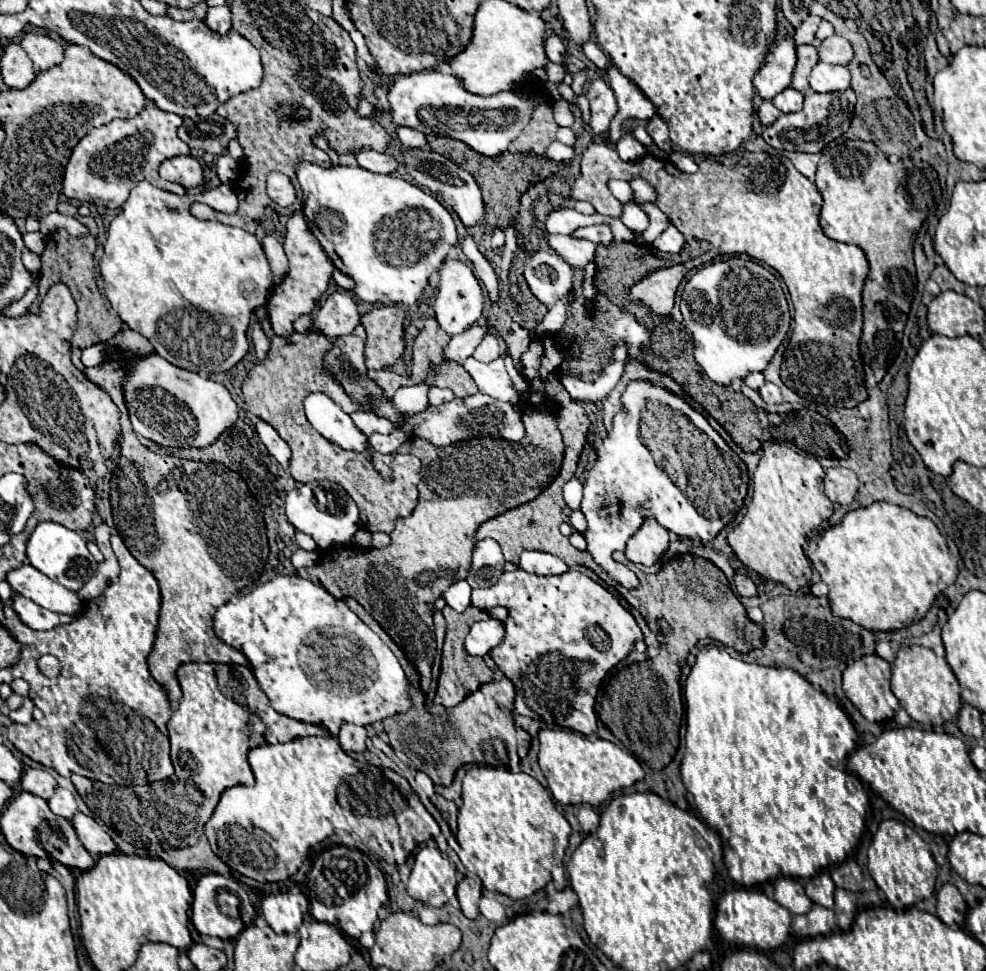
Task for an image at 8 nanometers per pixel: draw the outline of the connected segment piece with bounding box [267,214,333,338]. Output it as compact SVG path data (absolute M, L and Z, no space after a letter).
M293 214L287 222L287 234L283 238L283 248L289 258L289 272L285 274L285 280L281 280L279 284L275 284L271 288L271 294L267 300L267 314L269 314L273 332L277 336L289 338L293 334L293 322L301 314L311 314L313 308L317 306L317 302L321 300L321 296L325 294L331 272L333 272L333 262L321 248L319 240L309 230L307 220L297 214Z

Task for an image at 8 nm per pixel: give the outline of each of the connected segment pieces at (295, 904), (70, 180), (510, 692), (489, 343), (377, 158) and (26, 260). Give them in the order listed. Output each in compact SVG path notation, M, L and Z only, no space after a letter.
M298 885L293 886L286 892L266 895L261 901L261 912L263 912L267 924L277 934L295 934L299 930L303 917L309 912L309 909L310 903Z
M145 106L135 118L113 120L111 124L93 128L79 144L73 148L69 164L63 176L63 194L81 202L91 202L105 208L121 208L129 198L129 192L141 182L147 180L153 186L179 194L185 194L181 184L171 184L161 180L159 166L167 158L191 154L187 142L177 136L177 130L183 126L183 118L159 110L157 106Z
M345 598L343 602L375 634L379 634L379 638L393 650L393 654L399 658L399 662L401 662L401 666L403 666L403 670L405 670L405 674L407 674L407 678L411 682L411 690L409 690L409 696L413 700L411 710L405 712L405 714L395 714L395 716L383 720L383 726L385 726L385 732L389 736L391 748L399 756L405 756L405 760L409 762L409 766L413 766L415 770L421 770L421 772L429 774L429 778L435 784L449 786L453 782L459 766L478 762L481 764L487 763L485 762L485 756L483 756L483 750L481 750L481 744L483 742L489 742L489 738L497 738L497 742L503 742L505 748L507 748L506 746L511 746L511 752L509 753L507 750L507 758L510 759L511 757L511 770L513 772L521 771L521 758L516 750L518 750L522 742L525 743L527 741L530 745L532 738L525 730L514 724L512 711L515 700L515 688L509 678L501 678L501 680L493 680L493 682L485 684L483 688L468 695L463 702L453 708L446 709L445 712L443 706L437 706L437 704L429 702L427 696L421 694L421 690L419 690L419 676L415 674L415 670L411 668L411 664L405 660L403 652L397 648L397 644L365 612L365 608L359 606L353 598Z
M491 328L487 332L487 336L483 338L481 346L475 350L473 354L479 362L493 362L495 358L501 356L501 346L499 346L499 338L495 334L491 334Z
M361 148L355 152L355 160L361 168L369 170L369 172L379 172L379 174L391 174L399 168L399 162L385 154L385 152L375 152L371 148Z
M23 250L23 264L25 264L25 268L29 270L29 272L39 272L39 268L41 268L41 260L39 260L39 256L37 254L33 254L31 250Z

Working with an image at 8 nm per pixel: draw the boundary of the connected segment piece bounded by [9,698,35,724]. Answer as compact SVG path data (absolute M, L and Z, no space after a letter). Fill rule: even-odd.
M25 698L25 700L23 700L23 706L21 706L19 710L9 712L9 718L11 718L13 722L17 722L17 724L29 724L29 722L33 720L33 716L31 716L31 710L33 710L33 708L35 708L33 702L31 702L29 698Z

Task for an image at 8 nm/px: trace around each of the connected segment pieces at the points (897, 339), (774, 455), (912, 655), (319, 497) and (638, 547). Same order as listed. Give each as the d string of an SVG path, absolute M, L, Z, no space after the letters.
M841 140L825 148L817 166L817 188L823 196L821 228L837 242L857 244L869 260L869 276L863 288L863 336L861 354L871 366L889 370L901 350L903 328L917 292L917 276L913 264L913 240L923 218L905 200L901 164L891 164L887 156L865 140Z
M765 442L761 462L753 474L753 500L743 522L727 536L735 556L765 580L785 584L796 592L812 577L812 566L801 548L801 538L816 530L833 514L825 494L825 470L811 454L799 454L785 442Z
M903 646L893 664L891 664L891 690L907 714L927 726L941 726L949 720L955 720L961 710L959 684L951 672L945 658L935 656L929 648L923 646Z
M325 480L323 486L319 482L309 482L291 490L285 498L285 514L299 532L309 534L323 550L335 544L349 544L359 530L359 508L355 500L339 484L329 480Z
M645 522L645 526L641 526L633 538L629 538L625 556L635 564L653 566L663 558L669 546L669 532L663 526L657 526L657 522Z

